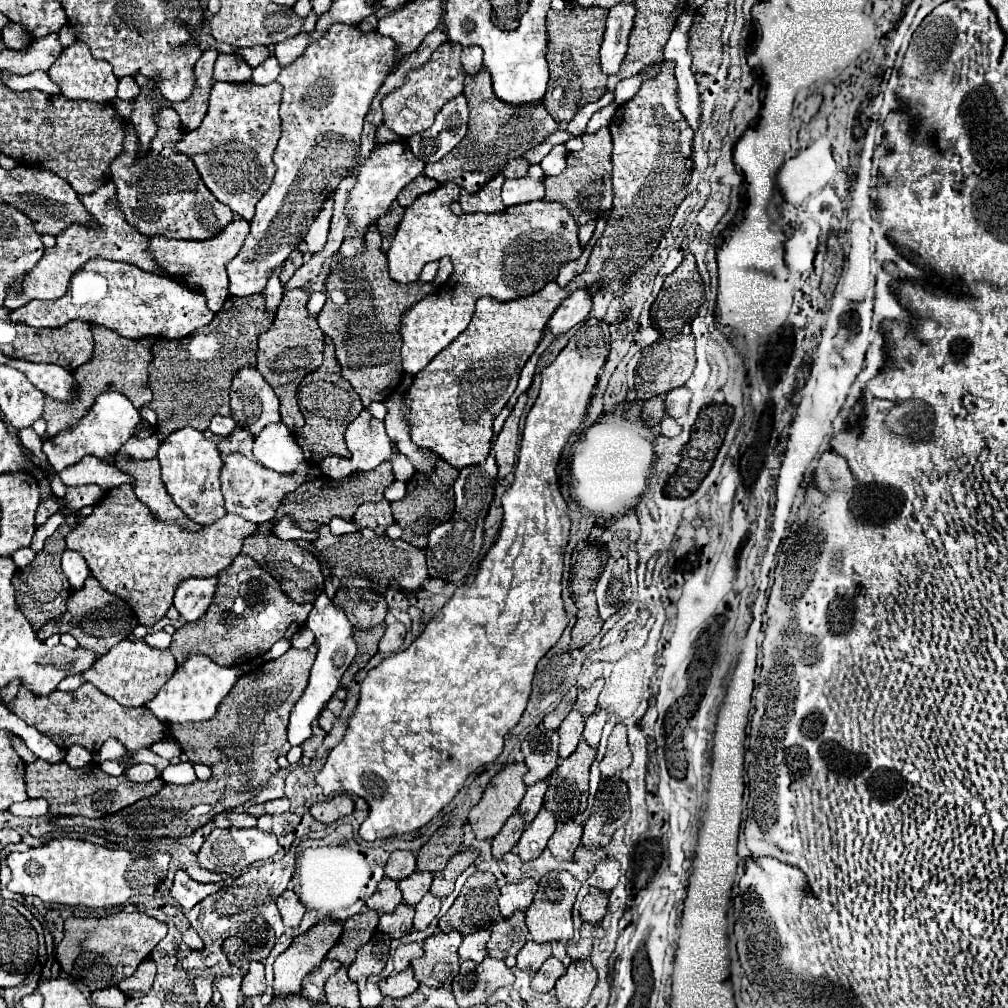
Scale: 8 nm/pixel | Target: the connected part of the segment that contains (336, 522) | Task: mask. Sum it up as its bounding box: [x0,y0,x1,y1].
[328,518,356,536]

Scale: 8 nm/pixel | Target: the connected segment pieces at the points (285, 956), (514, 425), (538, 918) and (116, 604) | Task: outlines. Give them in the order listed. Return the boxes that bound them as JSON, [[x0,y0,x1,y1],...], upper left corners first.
[[274,920,342,994],[492,392,528,478],[526,870,580,942],[38,576,138,654]]

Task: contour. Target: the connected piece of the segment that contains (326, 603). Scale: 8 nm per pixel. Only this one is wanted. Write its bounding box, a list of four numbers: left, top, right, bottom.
[288,594,356,746]

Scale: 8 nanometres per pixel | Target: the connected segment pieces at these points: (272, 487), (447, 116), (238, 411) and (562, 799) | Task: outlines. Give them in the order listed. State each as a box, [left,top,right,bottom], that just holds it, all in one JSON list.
[[220,454,318,524],[408,94,468,162],[230,366,280,436],[544,740,596,824]]

